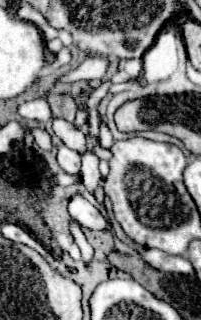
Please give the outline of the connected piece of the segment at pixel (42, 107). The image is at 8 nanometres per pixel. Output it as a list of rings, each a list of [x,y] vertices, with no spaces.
[[[43,98],[35,99],[29,106],[29,109],[18,109],[18,113],[24,120],[52,120],[53,113],[47,101]]]

